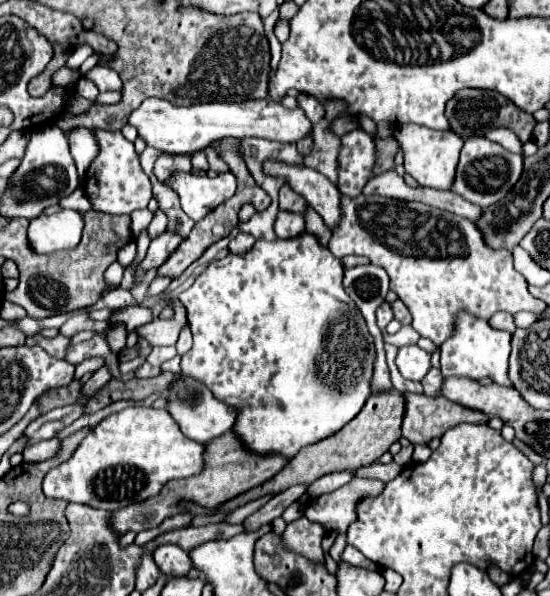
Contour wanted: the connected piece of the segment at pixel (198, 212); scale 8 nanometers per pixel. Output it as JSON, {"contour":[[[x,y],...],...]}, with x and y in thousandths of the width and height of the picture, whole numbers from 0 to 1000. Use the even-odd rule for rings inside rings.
{"contour":[[[402,289],[391,299],[355,295],[355,292],[318,292],[311,302],[315,319],[329,332],[333,356],[362,372],[402,339],[416,336],[427,326],[427,295],[424,289]]]}

